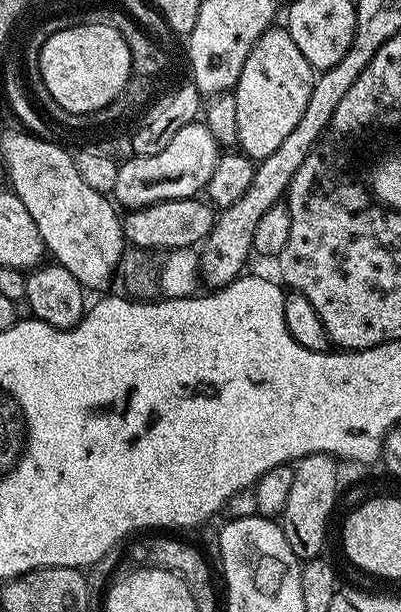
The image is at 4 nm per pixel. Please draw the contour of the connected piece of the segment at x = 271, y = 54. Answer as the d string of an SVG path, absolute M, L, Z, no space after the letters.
M269 26L257 37L234 88L238 147L253 161L270 157L270 153L294 133L294 125L298 125L302 113L306 113L314 82L314 69L306 57L302 57L302 49L294 45L287 29L276 26Z

